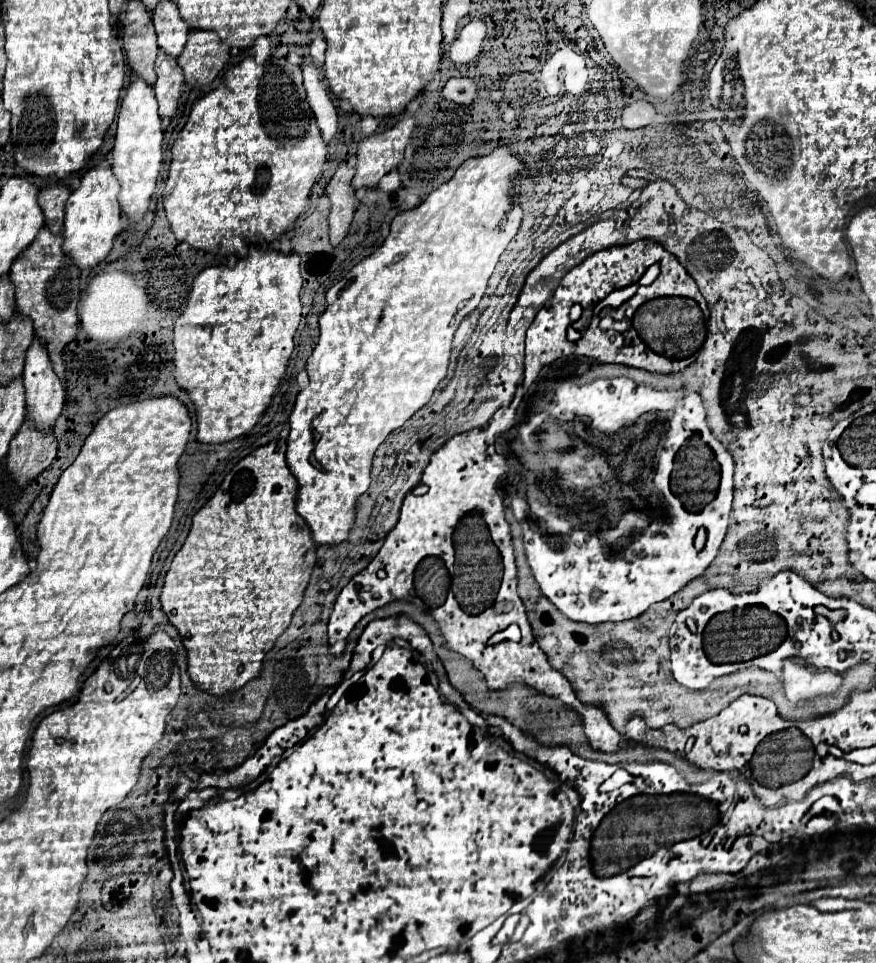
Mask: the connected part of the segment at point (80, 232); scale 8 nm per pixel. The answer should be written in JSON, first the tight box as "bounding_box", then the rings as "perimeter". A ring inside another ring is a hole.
{"bounding_box":[64,157,122,267],"perimeter":[[[104,157],[96,167],[88,169],[80,181],[80,187],[74,189],[66,201],[66,219],[64,219],[64,251],[74,259],[74,263],[84,267],[96,267],[112,249],[114,237],[122,231],[122,213],[118,205],[120,183],[112,171],[112,163]]]}

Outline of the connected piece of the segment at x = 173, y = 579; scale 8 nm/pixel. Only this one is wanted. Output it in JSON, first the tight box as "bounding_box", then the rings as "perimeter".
{"bounding_box":[160,439,316,695],"perimeter":[[[274,439],[238,461],[218,491],[192,517],[190,533],[176,553],[162,587],[160,603],[170,623],[182,635],[188,651],[188,675],[196,687],[224,695],[258,677],[264,655],[290,625],[290,617],[302,603],[302,593],[316,565],[316,543],[310,527],[296,511],[298,481],[286,465],[286,441]]]}

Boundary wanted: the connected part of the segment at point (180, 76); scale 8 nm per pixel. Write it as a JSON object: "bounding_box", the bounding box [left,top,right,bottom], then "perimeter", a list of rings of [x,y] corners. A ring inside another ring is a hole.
{"bounding_box":[154,51,184,119],"perimeter":[[[160,51],[156,57],[156,75],[158,81],[154,85],[154,91],[160,105],[160,117],[170,119],[178,107],[178,97],[184,87],[184,73],[172,55]]]}

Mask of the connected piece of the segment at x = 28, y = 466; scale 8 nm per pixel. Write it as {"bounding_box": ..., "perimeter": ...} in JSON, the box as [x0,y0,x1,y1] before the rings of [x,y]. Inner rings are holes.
{"bounding_box":[6,419,58,485],"perimeter":[[[26,419],[10,441],[10,451],[6,457],[8,473],[18,481],[18,485],[26,485],[52,463],[56,457],[56,447],[58,443],[54,433],[40,431]]]}

